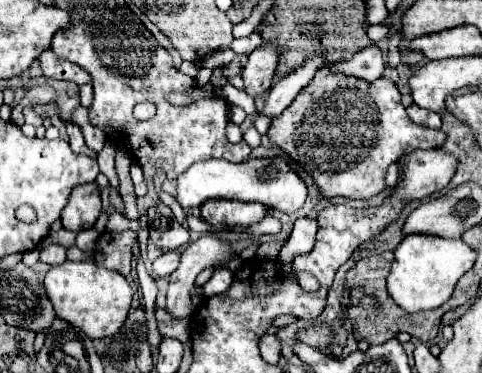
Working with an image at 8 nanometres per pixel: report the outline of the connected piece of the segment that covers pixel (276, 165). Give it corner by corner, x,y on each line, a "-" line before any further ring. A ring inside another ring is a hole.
247,158
239,164
229,160
201,160
177,176
177,202
183,210
199,208
209,200
239,200
239,202
261,202
269,210
291,214
299,210
307,198
303,180
287,166
281,158

